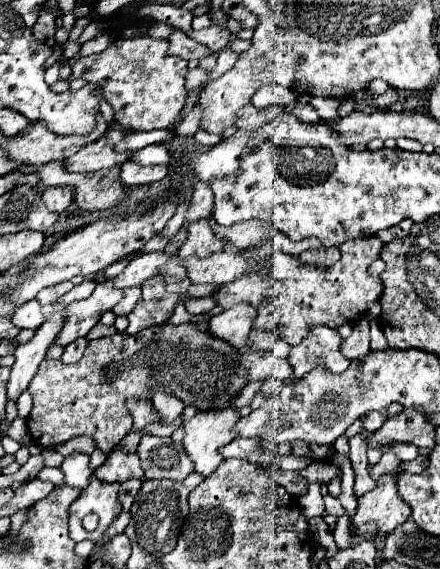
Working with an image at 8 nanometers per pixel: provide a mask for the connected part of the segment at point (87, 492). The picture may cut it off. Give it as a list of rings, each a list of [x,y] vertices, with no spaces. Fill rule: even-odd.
[[[91,476],[89,486],[79,494],[79,498],[69,508],[69,530],[75,542],[81,540],[97,542],[103,536],[103,532],[121,512],[121,502],[117,494],[119,494],[119,484],[109,484],[99,480],[97,476]],[[89,512],[95,512],[99,516],[99,526],[93,532],[87,532],[81,526],[83,516],[87,516]]]

